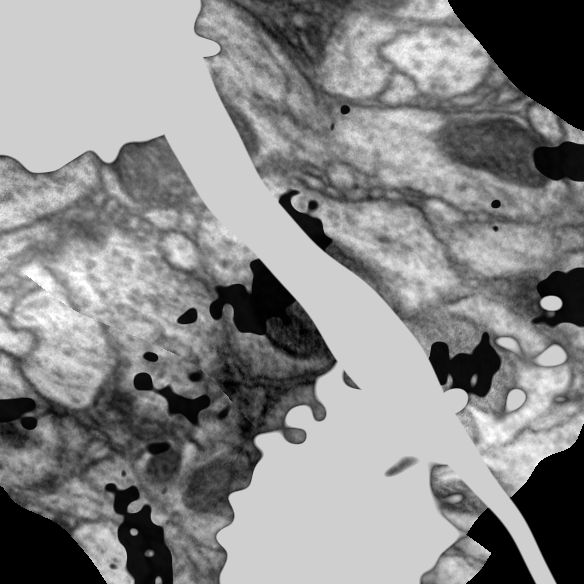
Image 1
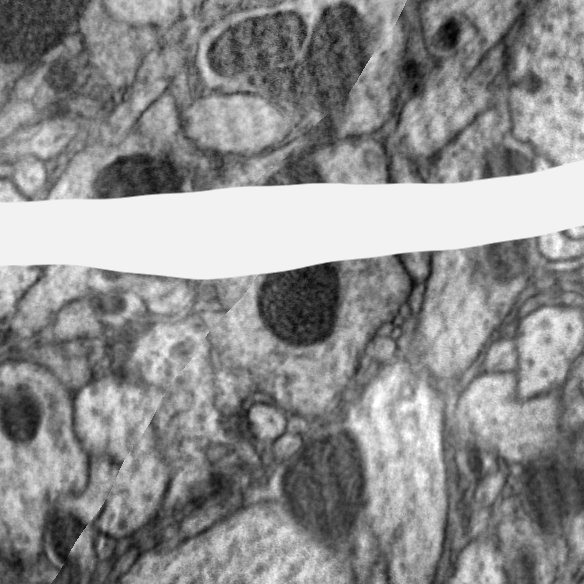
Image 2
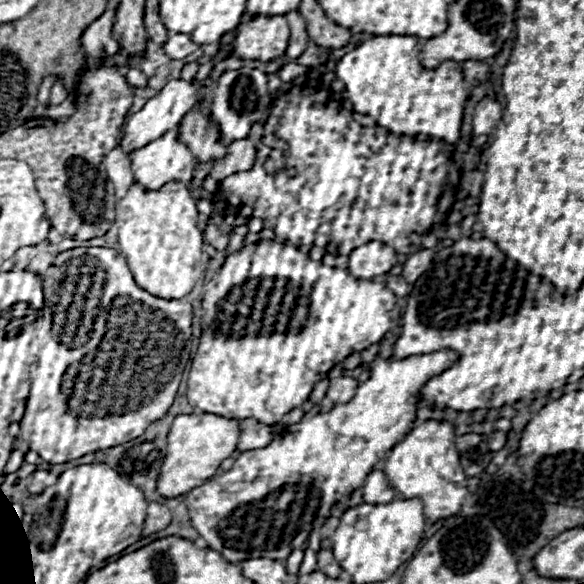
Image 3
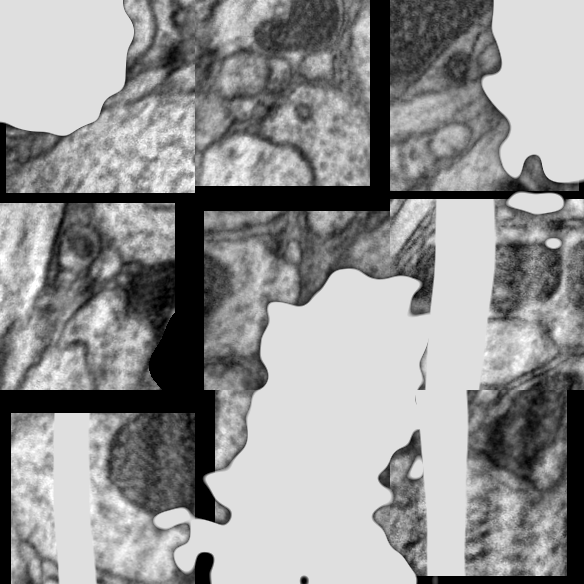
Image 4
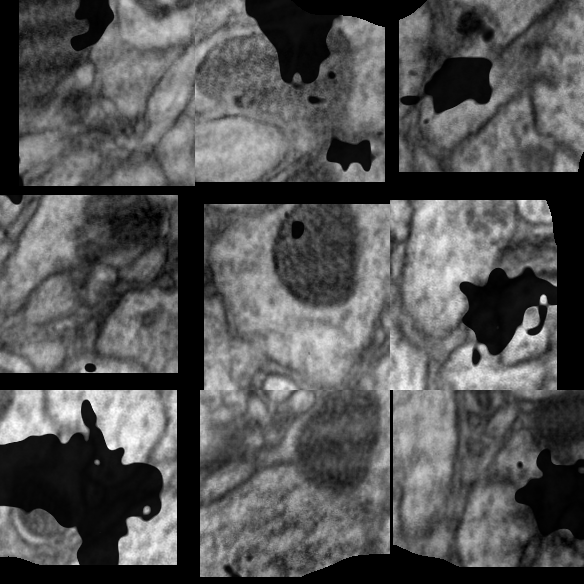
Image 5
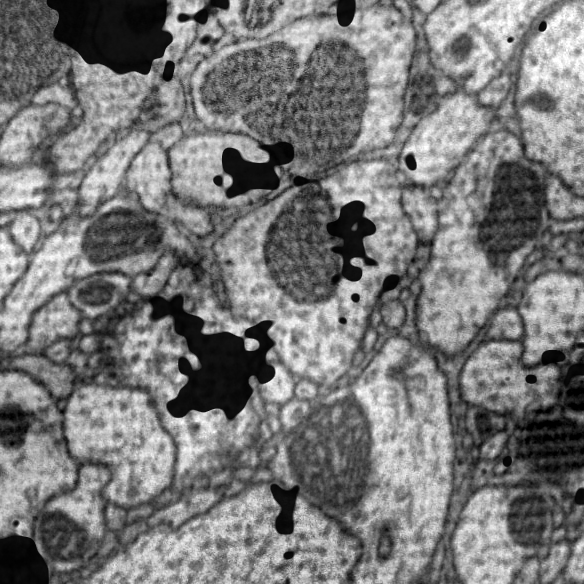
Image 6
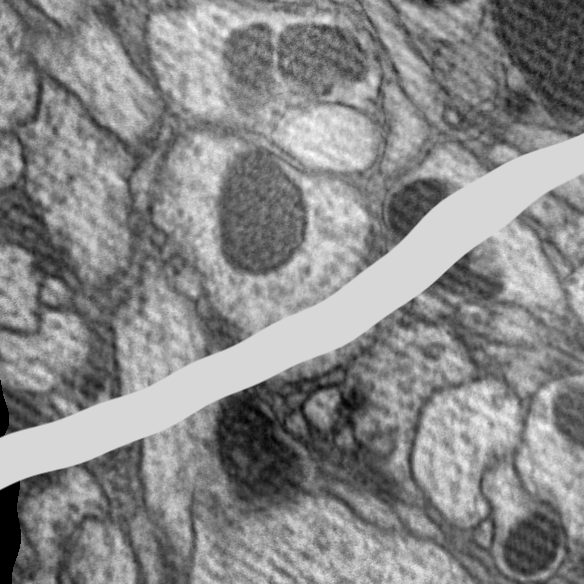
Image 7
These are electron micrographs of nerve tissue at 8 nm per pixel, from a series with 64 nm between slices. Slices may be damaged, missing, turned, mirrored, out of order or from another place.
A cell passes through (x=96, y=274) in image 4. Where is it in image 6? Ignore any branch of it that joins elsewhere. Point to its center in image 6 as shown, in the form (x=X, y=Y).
(x=491, y=448)

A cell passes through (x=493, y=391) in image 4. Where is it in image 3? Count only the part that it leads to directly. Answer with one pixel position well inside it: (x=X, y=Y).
(x=413, y=266)

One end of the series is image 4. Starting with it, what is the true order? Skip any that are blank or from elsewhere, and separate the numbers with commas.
4, 7, 5, 2, 6, 1, 3

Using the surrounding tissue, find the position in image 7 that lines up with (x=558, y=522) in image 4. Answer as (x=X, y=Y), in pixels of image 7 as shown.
(x=202, y=534)

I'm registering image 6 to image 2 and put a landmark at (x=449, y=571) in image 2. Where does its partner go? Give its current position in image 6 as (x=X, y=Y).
(x=456, y=523)

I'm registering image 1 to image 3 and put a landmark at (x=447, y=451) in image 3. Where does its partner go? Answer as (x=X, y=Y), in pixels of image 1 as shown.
(x=326, y=56)

